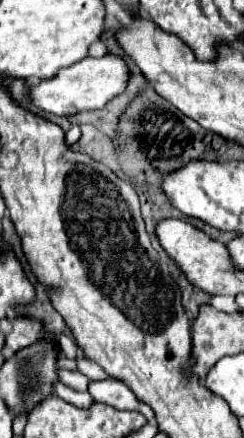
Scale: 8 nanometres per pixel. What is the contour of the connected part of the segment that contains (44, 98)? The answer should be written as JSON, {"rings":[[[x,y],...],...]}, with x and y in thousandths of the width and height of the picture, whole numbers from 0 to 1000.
{"rings":[[[422,126],[406,135],[340,135],[291,153],[250,158],[217,180],[160,185],[160,194],[135,194],[119,203],[111,221],[168,253],[217,263],[307,263],[324,253],[422,249],[439,231],[512,208],[520,185],[529,185],[529,158],[512,139],[471,126]]]}

